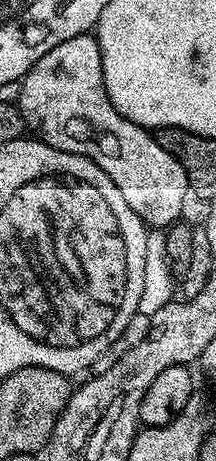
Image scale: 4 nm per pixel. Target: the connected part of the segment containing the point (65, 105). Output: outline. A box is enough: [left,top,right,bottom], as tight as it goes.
[18,33,190,229]

